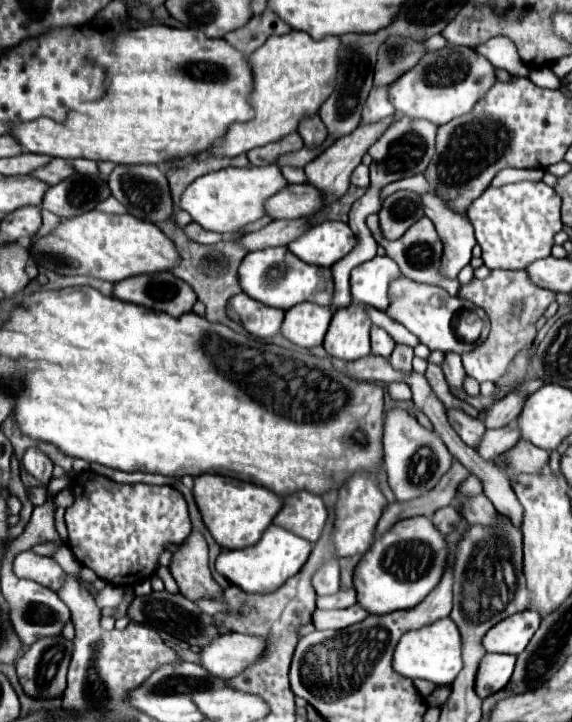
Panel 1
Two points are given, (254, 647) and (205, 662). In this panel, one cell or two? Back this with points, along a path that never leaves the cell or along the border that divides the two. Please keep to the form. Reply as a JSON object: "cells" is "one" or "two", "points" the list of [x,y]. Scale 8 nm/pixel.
{"cells":"one","points":[[230,651]]}

